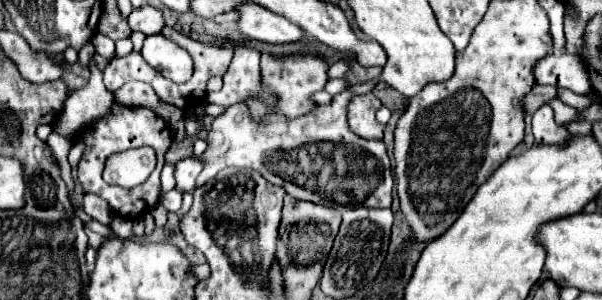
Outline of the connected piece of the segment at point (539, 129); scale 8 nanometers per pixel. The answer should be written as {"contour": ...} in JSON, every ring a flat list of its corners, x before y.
{"contour":[[538,108,532,118,532,134,538,144,554,144,564,148,570,142,570,132,554,122,552,108]]}

